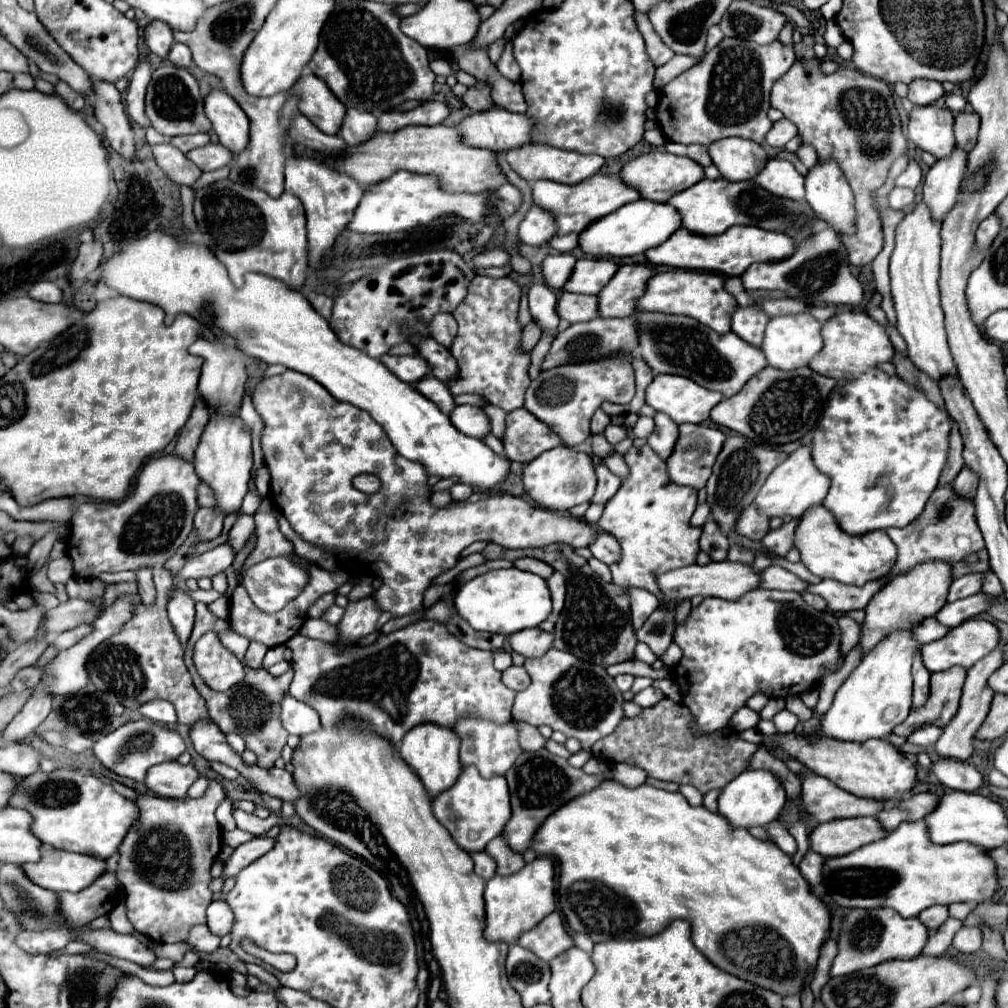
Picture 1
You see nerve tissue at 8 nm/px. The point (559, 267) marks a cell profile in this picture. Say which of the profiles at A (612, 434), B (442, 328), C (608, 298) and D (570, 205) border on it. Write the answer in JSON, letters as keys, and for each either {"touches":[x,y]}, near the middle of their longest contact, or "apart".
{"A":"apart","B":"apart","C":"apart","D":"apart"}

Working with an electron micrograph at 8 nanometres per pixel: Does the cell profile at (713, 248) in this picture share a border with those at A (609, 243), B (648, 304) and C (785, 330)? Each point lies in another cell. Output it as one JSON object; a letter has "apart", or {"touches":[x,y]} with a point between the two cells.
{"A":{"touches":[663,241]},"B":{"touches":[702,271]},"C":"apart"}

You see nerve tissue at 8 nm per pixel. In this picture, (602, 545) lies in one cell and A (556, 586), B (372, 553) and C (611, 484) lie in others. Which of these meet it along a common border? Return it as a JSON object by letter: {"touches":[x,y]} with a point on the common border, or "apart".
{"A":"apart","B":{"touches":[593,538]},"C":"apart"}

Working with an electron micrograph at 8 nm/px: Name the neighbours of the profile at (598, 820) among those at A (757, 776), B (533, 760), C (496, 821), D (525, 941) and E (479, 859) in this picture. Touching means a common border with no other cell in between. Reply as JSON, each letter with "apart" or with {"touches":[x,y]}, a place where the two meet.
{"A":{"touches":[730,824]},"B":{"touches":[565,804]},"C":"apart","D":{"touches":[564,921]},"E":"apart"}

